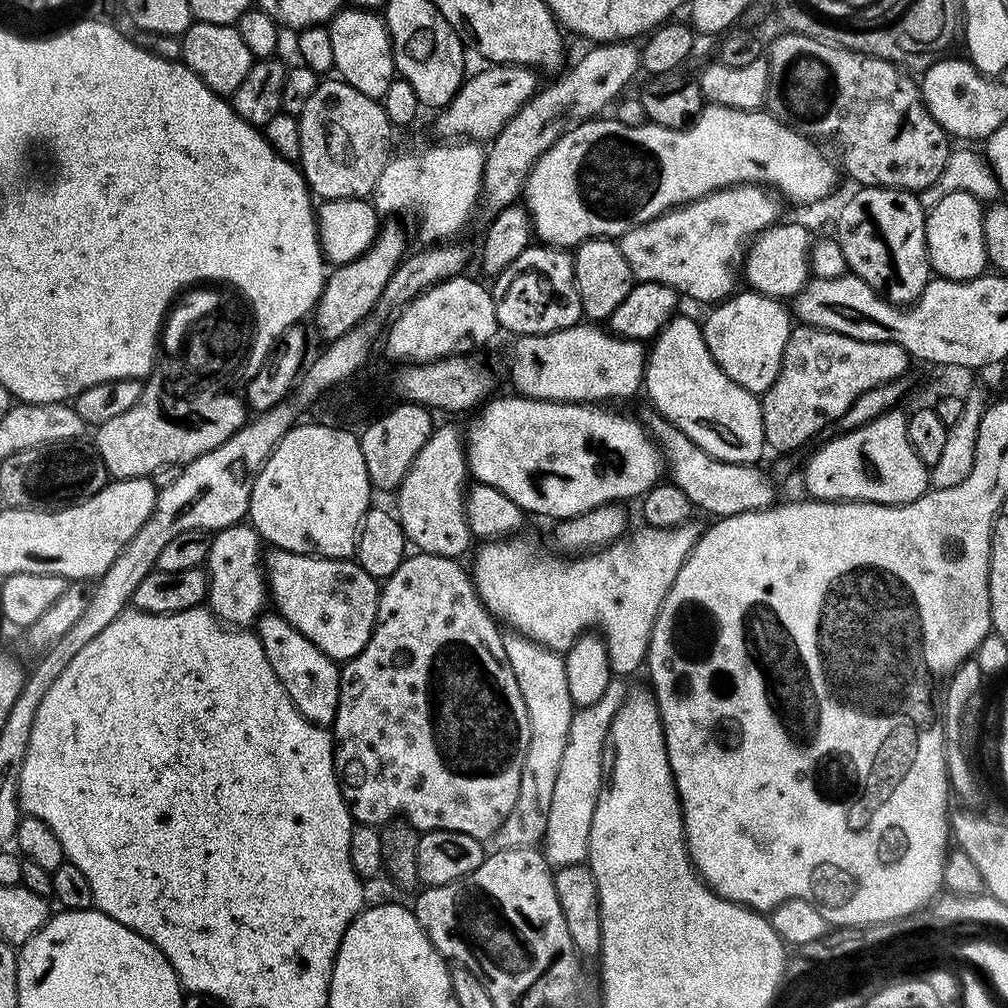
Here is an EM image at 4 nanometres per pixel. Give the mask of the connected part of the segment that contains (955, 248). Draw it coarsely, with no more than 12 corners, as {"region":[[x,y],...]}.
{"region":[[945,192],[926,212],[933,273],[985,275],[981,201]]}

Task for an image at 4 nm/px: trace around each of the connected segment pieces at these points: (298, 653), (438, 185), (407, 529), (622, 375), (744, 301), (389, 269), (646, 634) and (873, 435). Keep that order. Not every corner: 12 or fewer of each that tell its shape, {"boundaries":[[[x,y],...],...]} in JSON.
{"boundaries":[[[279,612],[254,625],[311,724],[331,725],[340,668]],[[440,142],[393,155],[370,197],[444,242],[482,200],[486,152]],[[439,425],[394,492],[413,549],[463,557],[466,440]],[[596,322],[521,336],[508,360],[531,400],[624,400],[649,349]],[[743,291],[702,320],[714,362],[763,394],[778,378],[794,320]],[[385,223],[370,250],[337,265],[314,309],[330,343],[365,321],[403,260]],[[645,527],[575,558],[480,544],[481,602],[563,653],[598,630],[617,677],[702,535]],[[908,417],[841,431],[802,468],[813,500],[914,502],[930,468]]]}

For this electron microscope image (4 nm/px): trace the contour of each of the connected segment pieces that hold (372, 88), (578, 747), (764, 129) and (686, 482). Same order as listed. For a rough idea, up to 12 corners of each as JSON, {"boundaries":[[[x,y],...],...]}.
{"boundaries":[[[345,7],[327,25],[335,71],[383,98],[397,75],[383,15]],[[614,678],[571,718],[542,851],[587,859],[609,724],[628,696]],[[768,110],[589,118],[540,155],[537,241],[619,238],[737,184],[796,204],[837,165]],[[670,421],[650,432],[671,483],[712,518],[775,503],[757,465],[722,462]]]}

